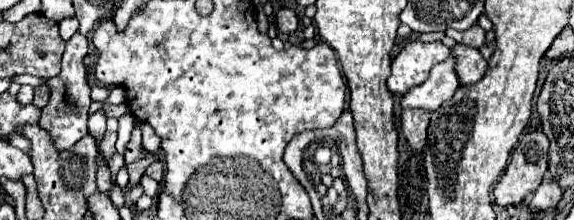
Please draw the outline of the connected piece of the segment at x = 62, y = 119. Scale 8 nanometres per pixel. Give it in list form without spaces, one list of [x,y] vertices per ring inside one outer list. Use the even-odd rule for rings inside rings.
[[[74,34],[66,42],[66,50],[62,56],[62,72],[58,74],[58,78],[48,80],[52,96],[50,96],[48,106],[42,108],[38,126],[44,128],[54,138],[54,144],[60,150],[74,146],[82,136],[88,134],[86,120],[88,120],[88,108],[90,108],[92,100],[90,100],[90,86],[86,80],[86,68],[82,64],[84,56],[88,54],[88,46],[90,46],[90,40],[84,34]]]

